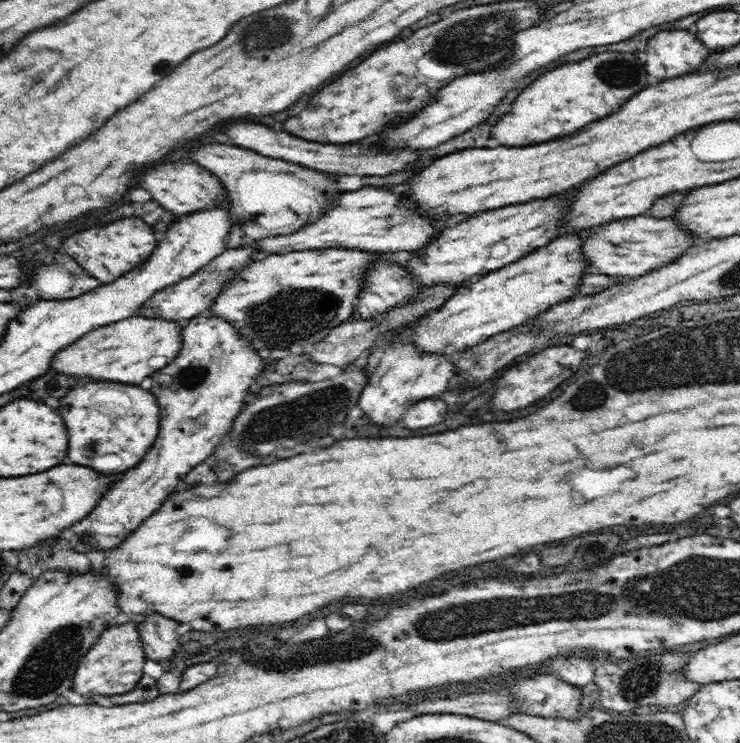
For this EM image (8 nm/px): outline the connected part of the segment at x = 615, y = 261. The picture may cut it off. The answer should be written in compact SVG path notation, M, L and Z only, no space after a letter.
M636 216L628 220L616 220L600 226L596 232L584 238L584 256L588 264L600 274L612 277L636 278L673 263L684 251L694 245L693 234L684 232L674 220L666 217Z

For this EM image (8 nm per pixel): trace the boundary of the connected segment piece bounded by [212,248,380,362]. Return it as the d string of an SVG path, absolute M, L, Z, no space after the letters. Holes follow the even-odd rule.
M326 248L252 260L248 268L236 272L234 280L224 286L224 292L216 298L216 304L212 304L212 314L228 320L240 336L250 340L258 354L270 362L272 350L290 348L292 344L300 344L300 349L309 347L348 320L350 312L356 309L354 300L358 300L362 276L376 258L380 258L380 254L350 248ZM304 290L328 294L306 294Z

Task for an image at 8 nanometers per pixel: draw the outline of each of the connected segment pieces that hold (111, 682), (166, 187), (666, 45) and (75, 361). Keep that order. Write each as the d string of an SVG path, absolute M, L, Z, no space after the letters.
M126 622L105 630L96 644L79 660L73 676L74 692L92 698L92 694L120 694L128 692L142 678L142 666L146 656L142 652L142 640L138 632L138 622Z
M166 162L166 164L154 166L154 168L146 170L144 176L140 176L138 186L148 190L150 196L156 202L160 202L166 210L170 210L174 214L182 214L182 216L216 208L222 202L221 200L228 197L227 190L220 184L220 180L206 168L198 166L196 162L186 162L186 164L184 162Z
M664 30L648 42L646 70L654 78L676 78L692 74L710 50L688 30Z
M132 316L128 320L120 320L116 324L108 324L104 328L96 328L76 340L68 348L60 350L52 358L52 368L70 376L88 376L102 380L118 380L140 384L152 372L172 364L182 348L180 326L162 318L142 318Z

